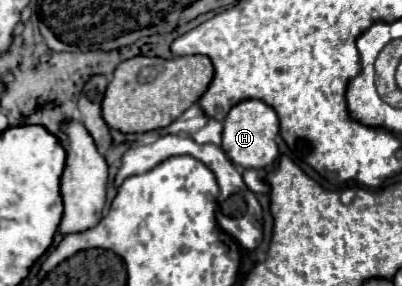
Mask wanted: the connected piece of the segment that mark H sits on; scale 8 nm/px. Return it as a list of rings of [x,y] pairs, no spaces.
[[[244,100],[244,102],[236,104],[224,120],[222,150],[226,152],[230,162],[240,168],[264,170],[278,158],[276,136],[278,136],[278,116],[276,116],[274,108],[270,108],[262,100]]]

